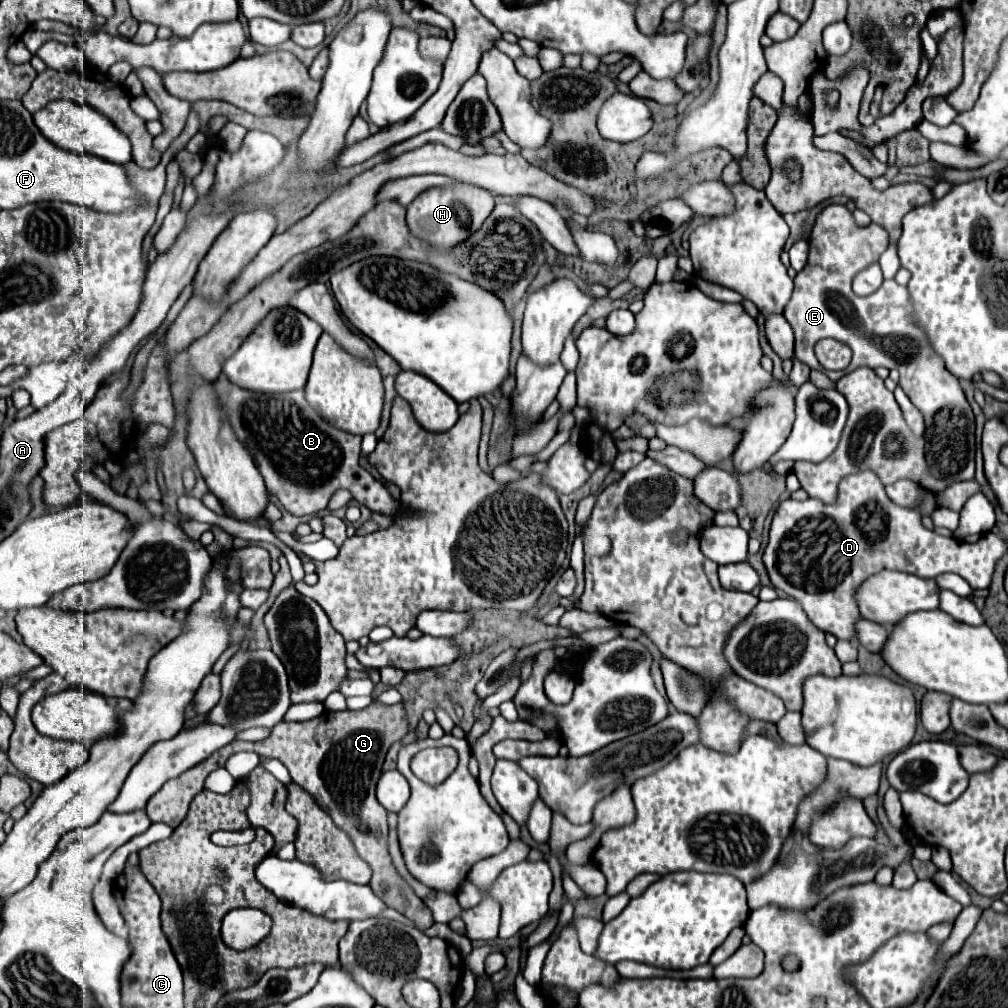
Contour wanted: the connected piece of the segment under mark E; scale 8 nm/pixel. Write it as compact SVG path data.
M828 204L816 216L808 244L808 262L794 278L794 294L784 310L786 318L770 316L766 320L766 336L772 350L782 360L794 356L814 370L820 368L820 360L826 368L822 372L832 382L860 366L896 368L900 372L902 390L926 418L926 462L932 476L946 478L950 482L974 480L976 446L972 408L958 384L958 378L946 370L942 356L934 352L926 332L916 324L908 288L898 286L896 282L886 282L870 296L856 296L852 292L852 278L870 266L870 254L882 254L888 248L888 232L874 222L870 226L858 226L844 204Z

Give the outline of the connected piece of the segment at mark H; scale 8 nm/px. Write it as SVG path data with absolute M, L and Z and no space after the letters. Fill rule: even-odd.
M452 184L452 186L438 186L428 188L416 196L406 208L406 222L414 236L430 244L438 244L442 248L452 248L466 240L472 232L476 232L484 220L494 210L494 198L488 190L472 186L472 184Z

